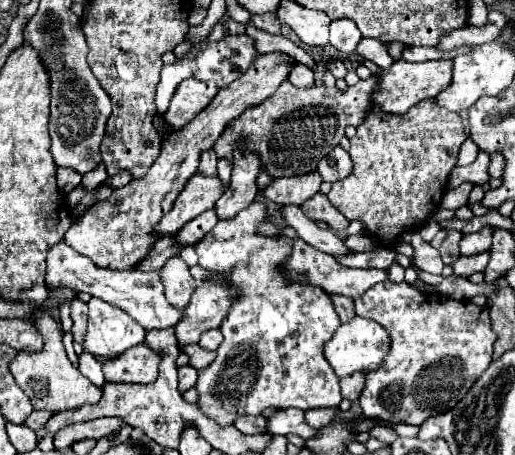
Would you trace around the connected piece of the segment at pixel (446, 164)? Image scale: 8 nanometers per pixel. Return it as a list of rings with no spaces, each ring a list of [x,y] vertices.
[[[427,99],[423,103],[417,103],[411,107],[411,111],[403,115],[385,113],[379,107],[373,107],[365,121],[357,127],[355,137],[351,139],[351,161],[353,171],[349,177],[333,183],[333,189],[329,191],[329,201],[349,219],[361,219],[365,223],[367,233],[371,233],[381,245],[397,245],[399,235],[405,229],[415,229],[427,223],[431,217],[429,213],[435,213],[439,209],[439,201],[445,193],[447,179],[451,169],[457,165],[459,147],[467,139],[467,133],[463,129],[463,121],[459,113],[451,113],[437,105],[437,99]]]

